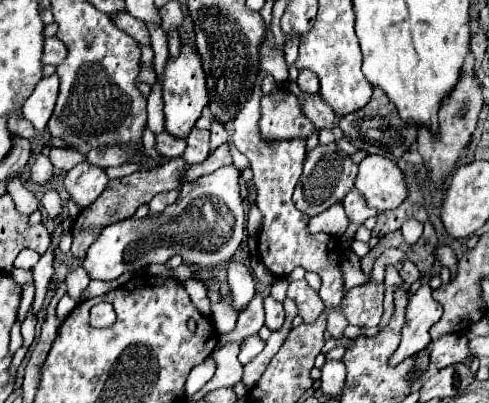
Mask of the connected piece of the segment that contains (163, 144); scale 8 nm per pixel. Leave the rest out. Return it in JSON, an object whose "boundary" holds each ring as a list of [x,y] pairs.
{"boundary":[[[167,132],[157,136],[157,150],[167,160],[183,156],[185,148],[187,148],[187,140],[185,138],[175,138],[173,134],[167,134]]]}

